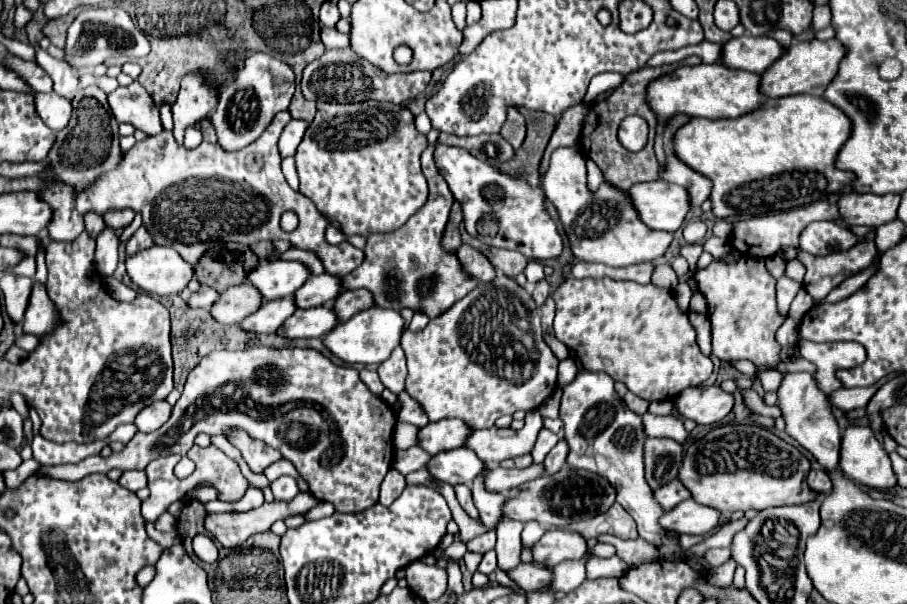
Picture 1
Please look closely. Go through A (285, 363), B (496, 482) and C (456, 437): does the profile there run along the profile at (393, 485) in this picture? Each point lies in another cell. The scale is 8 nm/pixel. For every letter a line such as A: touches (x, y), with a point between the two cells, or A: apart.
A: touches (381, 484)
B: apart
C: apart

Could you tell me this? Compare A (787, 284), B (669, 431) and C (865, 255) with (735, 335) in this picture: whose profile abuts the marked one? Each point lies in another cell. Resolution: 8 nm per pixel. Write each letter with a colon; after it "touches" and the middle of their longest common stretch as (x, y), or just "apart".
A: touches (776, 301)
B: apart
C: apart

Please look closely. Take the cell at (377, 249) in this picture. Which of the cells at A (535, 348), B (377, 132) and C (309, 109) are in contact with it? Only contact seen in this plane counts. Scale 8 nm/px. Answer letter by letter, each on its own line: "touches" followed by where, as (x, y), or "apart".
A: touches (459, 299)
B: touches (421, 206)
C: apart

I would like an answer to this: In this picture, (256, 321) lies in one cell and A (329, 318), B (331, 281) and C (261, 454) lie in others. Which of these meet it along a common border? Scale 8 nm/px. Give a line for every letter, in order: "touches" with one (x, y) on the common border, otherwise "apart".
A: touches (286, 319)
B: touches (295, 301)
C: apart

